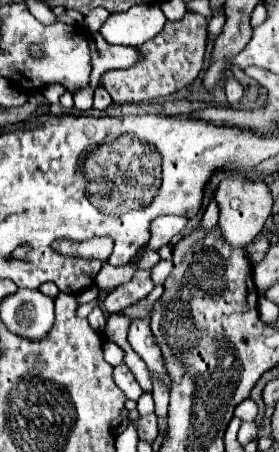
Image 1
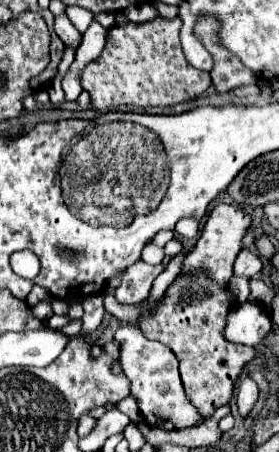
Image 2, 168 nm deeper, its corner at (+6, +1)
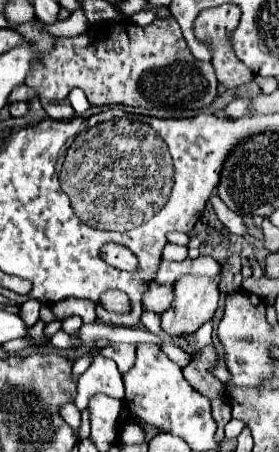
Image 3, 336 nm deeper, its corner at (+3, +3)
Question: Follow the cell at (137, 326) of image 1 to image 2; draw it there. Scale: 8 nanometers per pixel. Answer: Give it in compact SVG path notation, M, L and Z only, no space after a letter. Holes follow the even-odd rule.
M129 325L117 329L115 341L121 347L121 367L131 381L131 395L137 399L145 423L149 427L159 427L165 431L197 427L201 423L201 415L185 395L177 369L177 357L173 355L173 351L159 341L149 341L139 327Z

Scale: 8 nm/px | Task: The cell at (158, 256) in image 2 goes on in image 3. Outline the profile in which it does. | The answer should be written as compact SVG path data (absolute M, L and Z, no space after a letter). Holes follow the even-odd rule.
M168 243L168 245L164 245L164 249L162 249L162 259L182 261L182 259L186 259L186 255L188 255L188 249L186 249L186 247L182 247L182 245Z

